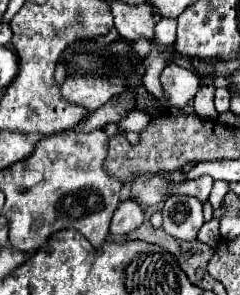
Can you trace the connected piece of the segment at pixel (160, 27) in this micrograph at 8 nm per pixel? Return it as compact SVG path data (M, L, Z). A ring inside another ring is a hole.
M160 18L154 26L154 44L158 50L168 50L172 48L176 40L176 20L170 18Z

